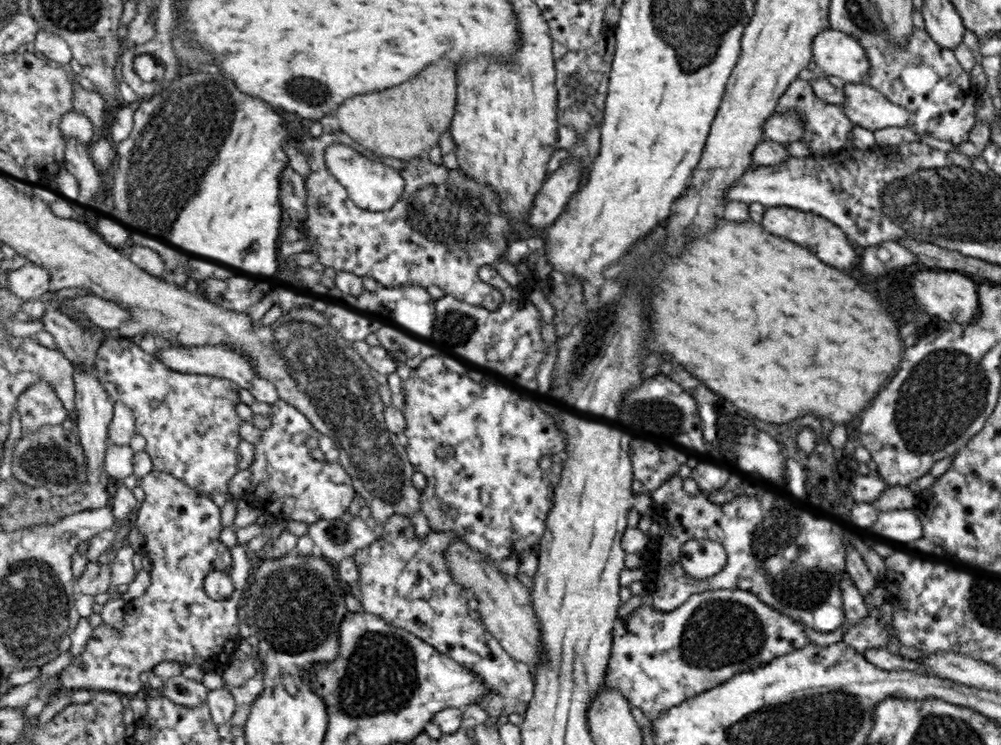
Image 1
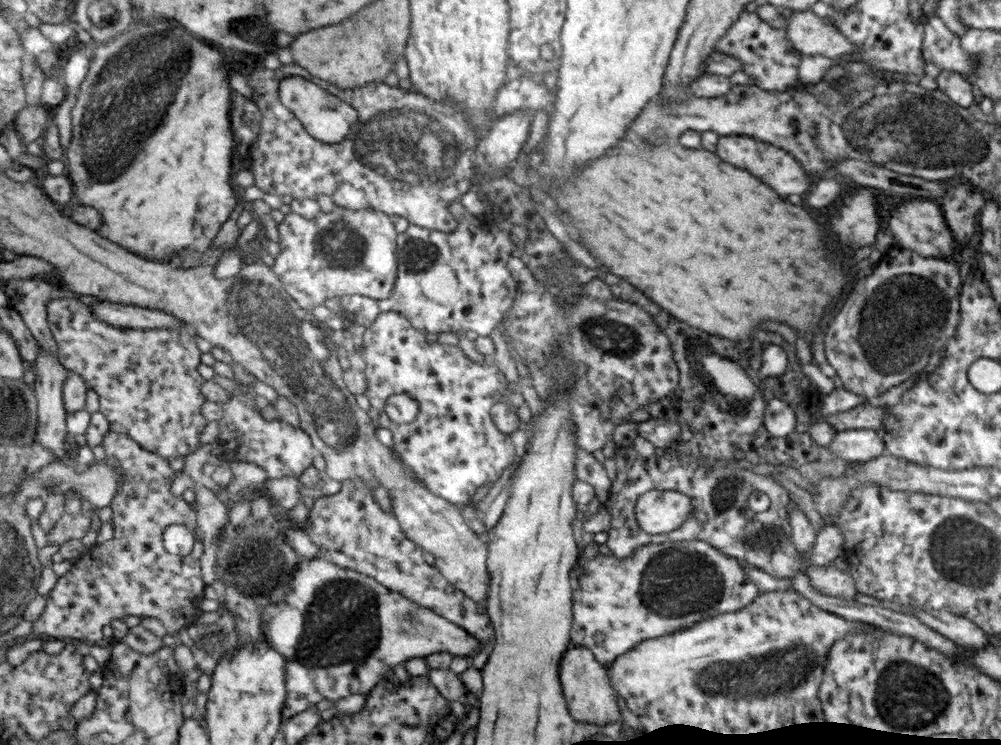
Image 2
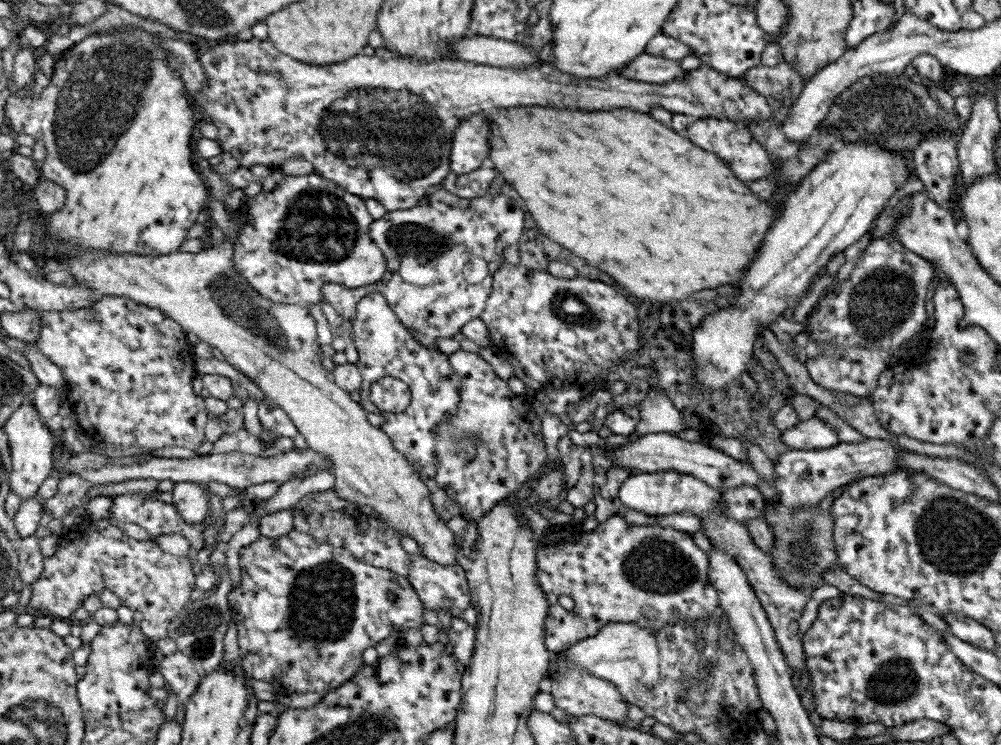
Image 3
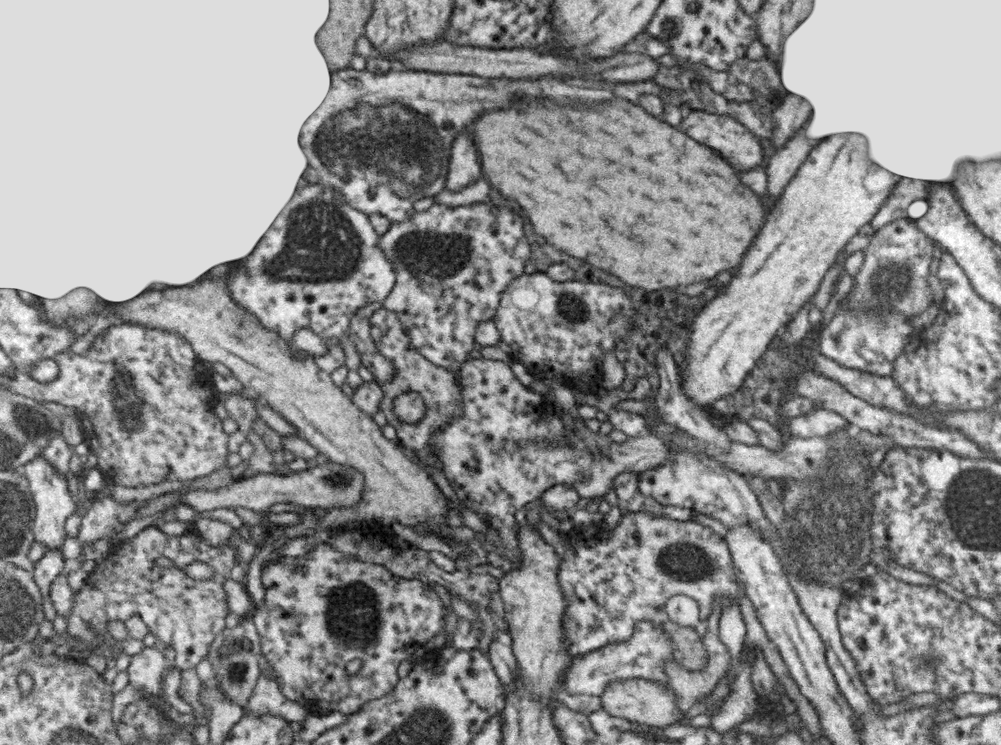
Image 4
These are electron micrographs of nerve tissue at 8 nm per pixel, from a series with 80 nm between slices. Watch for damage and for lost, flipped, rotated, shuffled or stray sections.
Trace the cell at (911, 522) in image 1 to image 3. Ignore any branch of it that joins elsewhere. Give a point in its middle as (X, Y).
(810, 434)

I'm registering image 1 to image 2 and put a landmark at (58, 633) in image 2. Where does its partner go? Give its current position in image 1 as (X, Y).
(94, 679)

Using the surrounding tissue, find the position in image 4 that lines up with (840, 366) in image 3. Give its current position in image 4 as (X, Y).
(854, 349)

